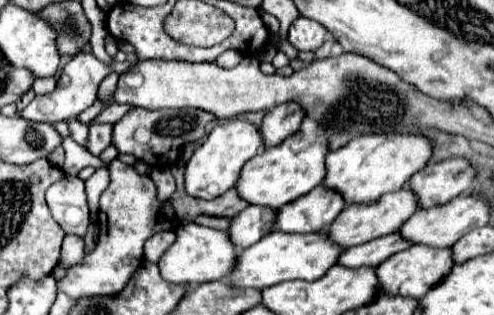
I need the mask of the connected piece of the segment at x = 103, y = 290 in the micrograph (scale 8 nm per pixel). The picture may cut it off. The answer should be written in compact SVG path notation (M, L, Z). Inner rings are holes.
M113 159L109 163L111 183L101 195L99 207L99 237L97 247L85 257L83 265L77 269L69 269L65 277L61 277L59 289L73 299L81 297L113 297L125 289L133 271L143 262L145 241L161 231L173 231L179 225L171 203L161 203L157 199L157 187L149 175L139 175L131 165Z

